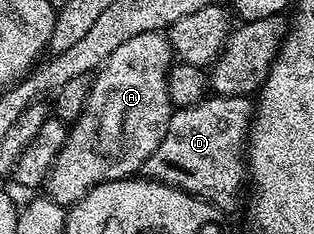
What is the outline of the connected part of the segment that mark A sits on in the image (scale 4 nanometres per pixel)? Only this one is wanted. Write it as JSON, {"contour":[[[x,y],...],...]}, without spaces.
{"contour":[[[160,31],[140,33],[124,41],[124,45],[116,49],[116,53],[109,55],[93,76],[88,101],[80,117],[73,120],[66,136],[66,144],[60,149],[52,169],[46,174],[44,191],[49,199],[69,209],[79,203],[97,183],[128,179],[137,176],[145,168],[148,157],[156,153],[168,129],[168,121],[172,114],[169,73],[175,59],[169,38]]]}

